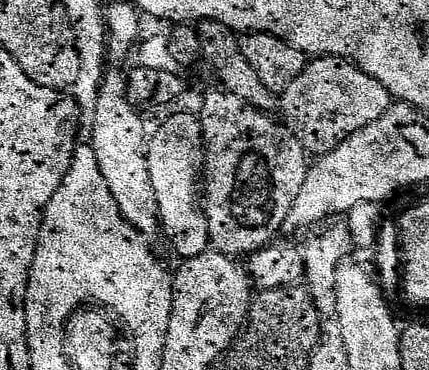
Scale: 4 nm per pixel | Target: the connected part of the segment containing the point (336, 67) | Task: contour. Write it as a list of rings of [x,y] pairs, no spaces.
[[[318,56],[310,59],[303,74],[287,86],[280,97],[279,108],[285,111],[284,123],[288,131],[303,145],[306,153],[320,158],[351,138],[355,130],[363,130],[363,126],[371,126],[375,118],[383,118],[390,103],[389,91],[375,82],[371,74],[359,70],[359,66],[337,56]]]

